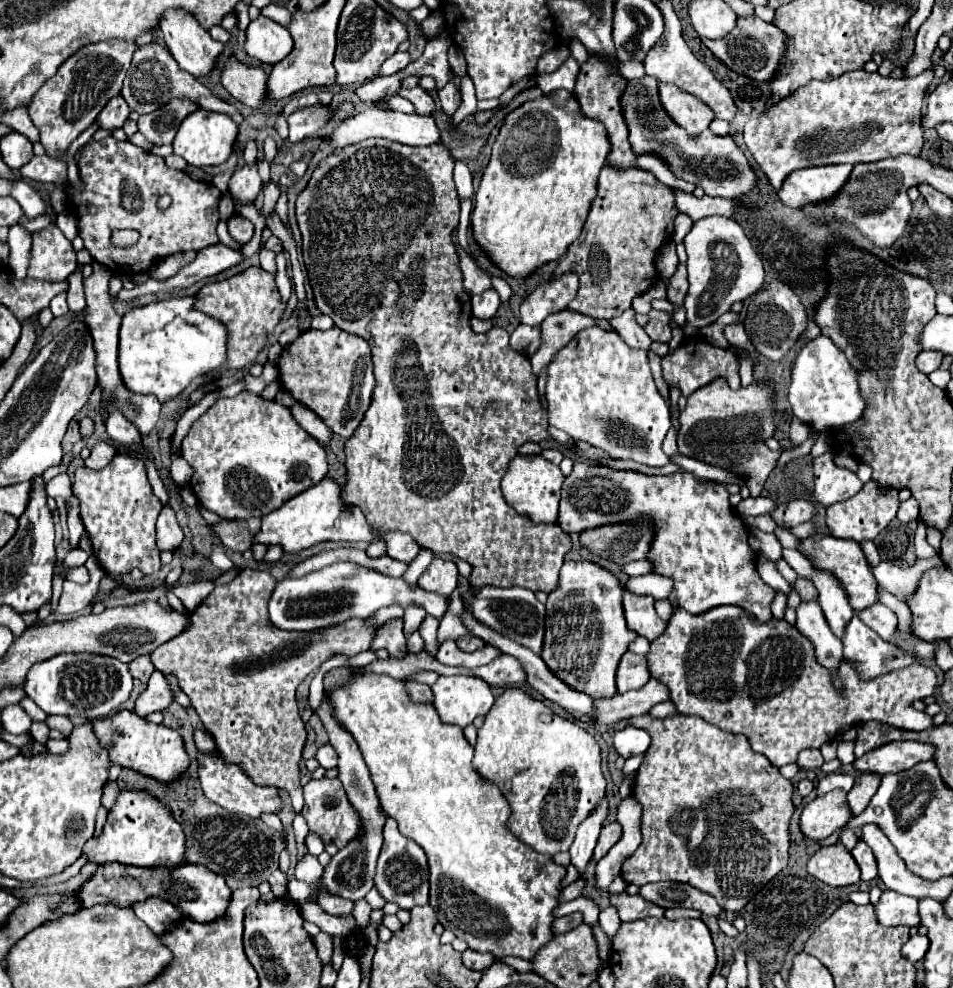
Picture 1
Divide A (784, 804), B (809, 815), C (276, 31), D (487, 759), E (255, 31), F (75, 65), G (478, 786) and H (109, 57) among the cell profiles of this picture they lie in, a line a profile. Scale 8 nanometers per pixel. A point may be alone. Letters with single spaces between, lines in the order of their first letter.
A
B
C E
D
F H
G

